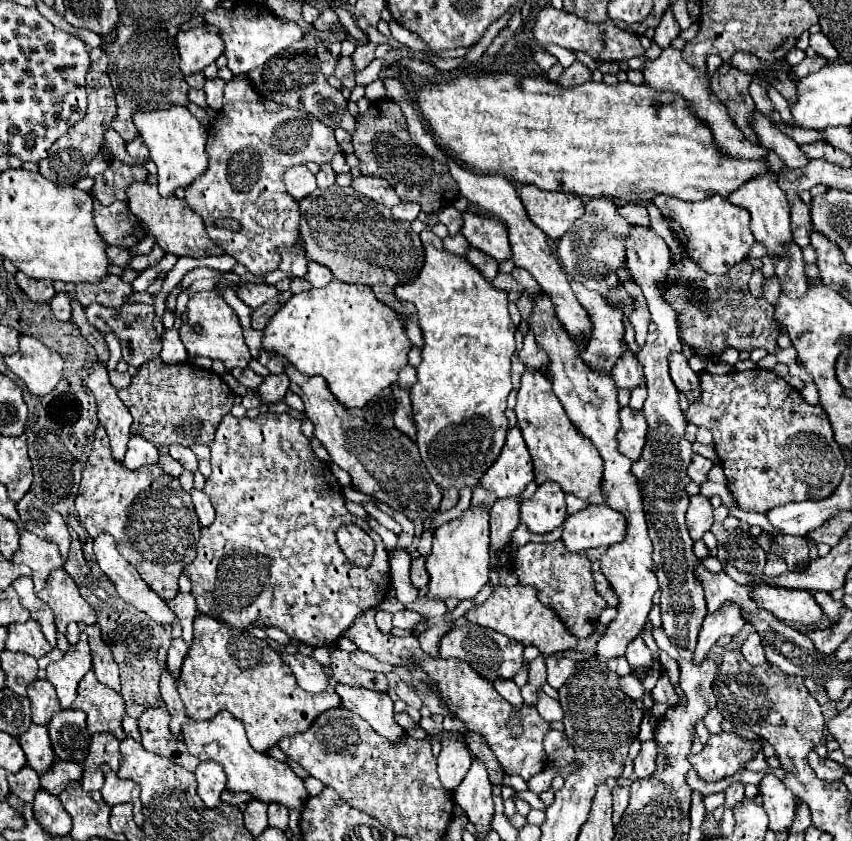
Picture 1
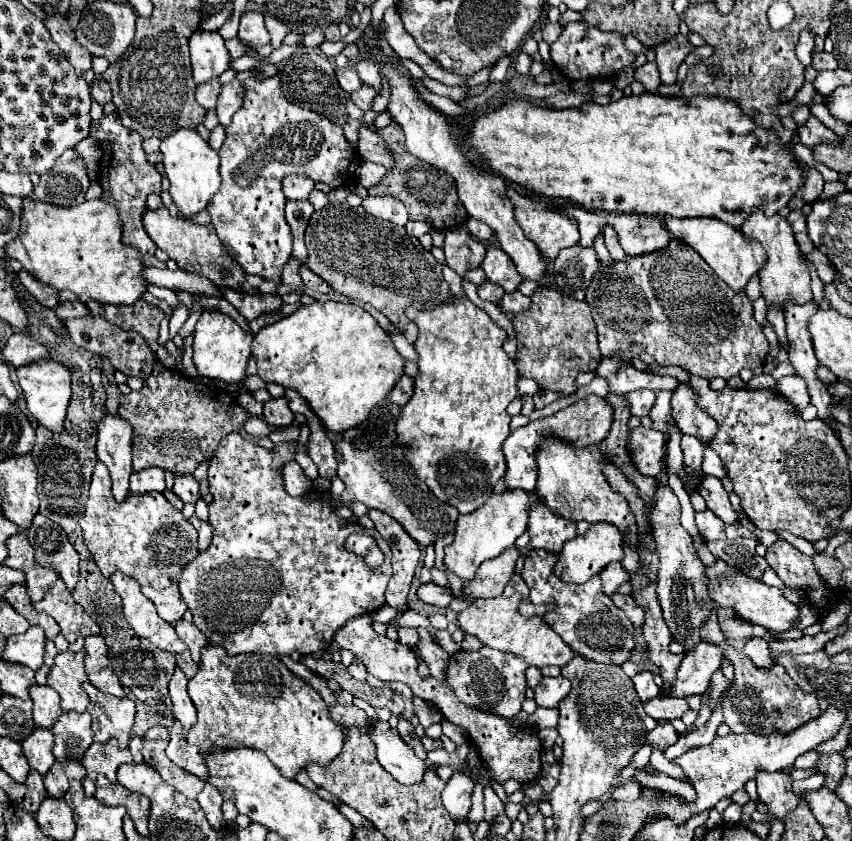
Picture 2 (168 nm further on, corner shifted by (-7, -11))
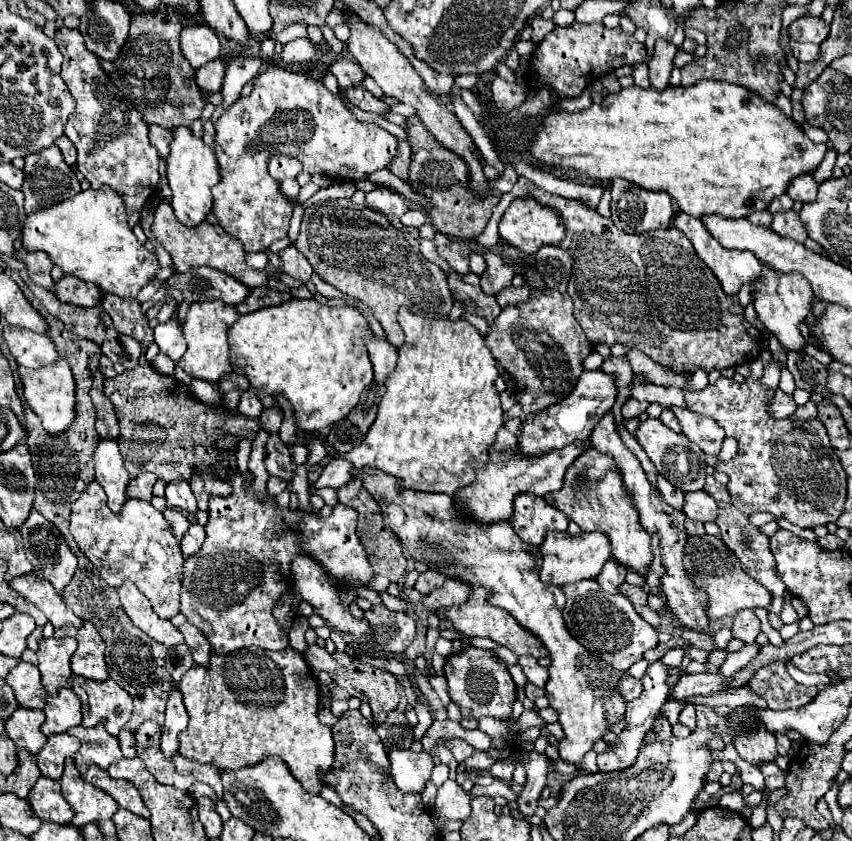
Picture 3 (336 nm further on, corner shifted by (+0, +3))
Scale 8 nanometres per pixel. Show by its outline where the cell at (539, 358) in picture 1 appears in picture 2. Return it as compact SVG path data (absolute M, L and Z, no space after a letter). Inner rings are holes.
M538 288L532 294L530 308L516 314L514 328L518 332L518 370L526 378L534 378L542 390L562 392L564 396L572 394L576 390L576 374L594 372L602 358L590 306L576 298L564 296L554 288Z

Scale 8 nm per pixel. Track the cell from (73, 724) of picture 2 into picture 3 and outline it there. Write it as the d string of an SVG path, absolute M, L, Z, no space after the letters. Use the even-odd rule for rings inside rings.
M63 688L55 696L49 696L43 712L47 716L41 726L41 732L45 736L61 734L81 724L81 702L79 696L69 688Z

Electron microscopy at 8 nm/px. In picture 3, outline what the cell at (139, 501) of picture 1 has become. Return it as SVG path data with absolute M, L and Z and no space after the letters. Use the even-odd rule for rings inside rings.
M91 482L87 490L71 506L69 526L79 550L91 560L101 578L119 588L125 580L131 580L153 604L155 612L169 620L179 614L179 588L181 568L185 558L181 556L179 544L171 534L171 528L161 512L149 502L127 500L121 514L113 514L107 508L105 492L97 482Z

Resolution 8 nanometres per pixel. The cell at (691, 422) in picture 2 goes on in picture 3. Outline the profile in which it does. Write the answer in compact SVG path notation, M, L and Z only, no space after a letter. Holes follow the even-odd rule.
M673 408L683 434L695 442L705 454L717 456L721 452L721 444L725 440L725 430L707 416L699 416L687 408Z

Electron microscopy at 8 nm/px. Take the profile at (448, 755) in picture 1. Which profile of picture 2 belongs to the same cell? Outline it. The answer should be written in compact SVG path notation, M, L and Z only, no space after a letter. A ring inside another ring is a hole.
M454 772L452 778L446 782L442 792L442 804L452 814L452 820L468 822L466 814L470 810L470 796L474 790L474 780L464 772Z

